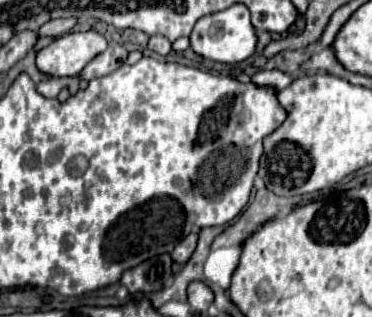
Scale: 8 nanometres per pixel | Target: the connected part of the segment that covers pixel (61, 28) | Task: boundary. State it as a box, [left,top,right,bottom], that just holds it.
[38,18,76,36]

